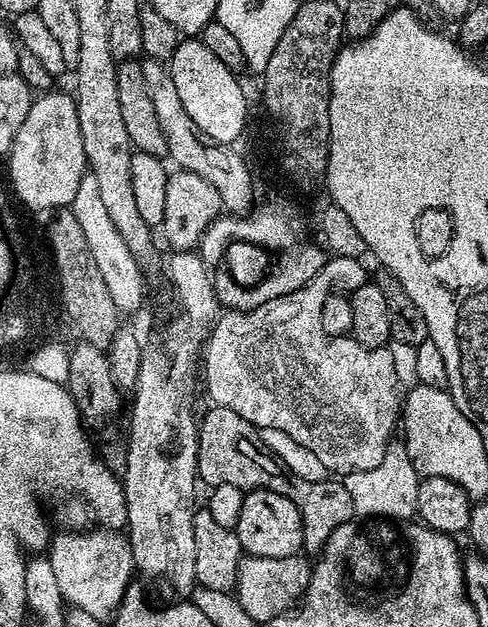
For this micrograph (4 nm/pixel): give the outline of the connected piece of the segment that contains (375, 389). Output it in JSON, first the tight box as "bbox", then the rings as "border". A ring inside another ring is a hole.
{"bbox":[204,257,404,476],"border":[[[327,257],[321,275],[304,288],[260,304],[255,310],[223,313],[209,331],[210,343],[204,346],[206,388],[213,405],[232,408],[259,431],[277,428],[288,432],[296,444],[304,444],[323,462],[327,472],[335,470],[338,476],[364,472],[381,464],[386,449],[392,445],[390,437],[399,429],[404,401],[389,349],[369,350],[352,336],[333,338],[326,331],[326,299],[332,291],[353,292],[367,285],[362,265],[356,259]]]}

